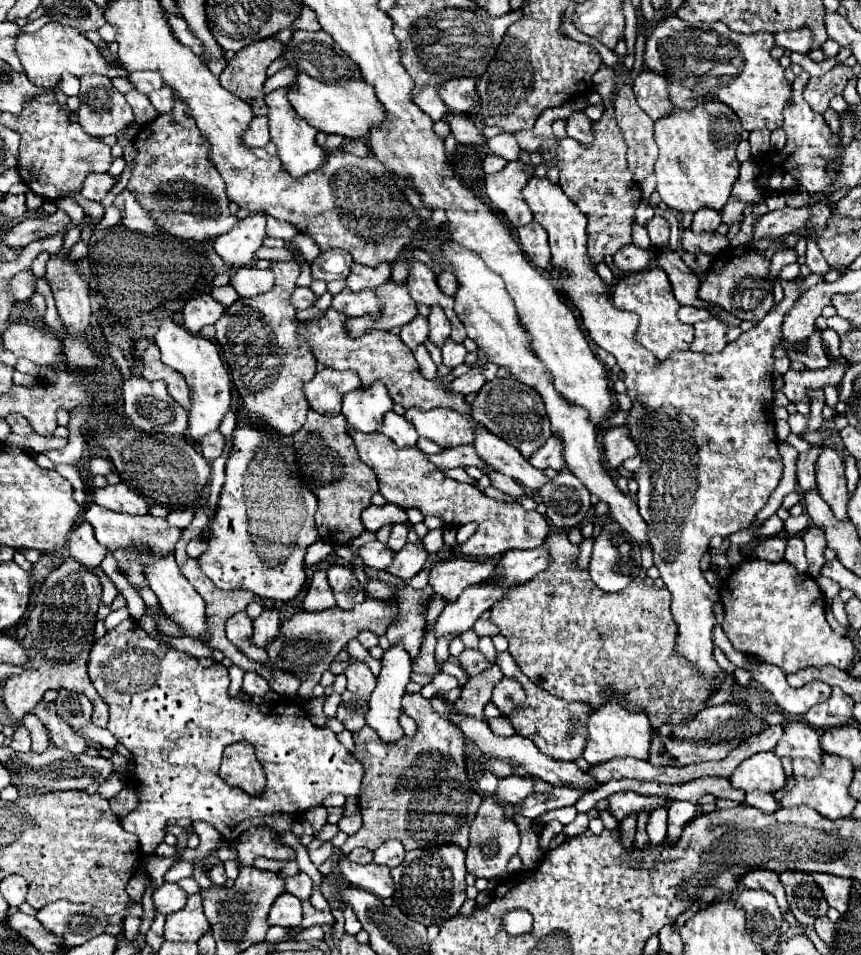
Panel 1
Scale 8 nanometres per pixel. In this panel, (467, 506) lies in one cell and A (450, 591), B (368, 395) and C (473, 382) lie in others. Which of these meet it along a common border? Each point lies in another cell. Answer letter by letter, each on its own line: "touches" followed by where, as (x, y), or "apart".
A: touches (473, 558)
B: touches (362, 431)
C: apart

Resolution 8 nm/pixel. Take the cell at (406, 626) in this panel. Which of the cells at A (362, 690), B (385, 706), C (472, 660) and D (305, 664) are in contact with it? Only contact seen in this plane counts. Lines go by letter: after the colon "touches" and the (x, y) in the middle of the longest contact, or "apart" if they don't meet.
A: apart
B: touches (404, 648)
C: apart
D: touches (387, 602)

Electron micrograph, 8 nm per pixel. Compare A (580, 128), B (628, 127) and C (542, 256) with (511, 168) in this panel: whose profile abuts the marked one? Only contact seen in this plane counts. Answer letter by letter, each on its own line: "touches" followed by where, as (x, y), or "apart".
A: apart
B: apart
C: touches (524, 224)

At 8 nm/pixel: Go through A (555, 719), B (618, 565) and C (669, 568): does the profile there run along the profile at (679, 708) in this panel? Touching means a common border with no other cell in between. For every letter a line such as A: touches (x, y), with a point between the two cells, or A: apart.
A: touches (540, 686)
B: touches (605, 590)
C: touches (675, 643)

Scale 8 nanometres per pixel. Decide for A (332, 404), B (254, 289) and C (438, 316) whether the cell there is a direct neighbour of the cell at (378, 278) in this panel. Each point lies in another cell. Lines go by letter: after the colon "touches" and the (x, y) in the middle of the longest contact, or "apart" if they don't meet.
A: apart
B: apart
C: apart

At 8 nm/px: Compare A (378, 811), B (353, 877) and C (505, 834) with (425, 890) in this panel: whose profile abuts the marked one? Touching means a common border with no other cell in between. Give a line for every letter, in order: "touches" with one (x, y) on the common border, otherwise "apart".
A: touches (438, 845)
B: touches (392, 882)
C: touches (465, 862)

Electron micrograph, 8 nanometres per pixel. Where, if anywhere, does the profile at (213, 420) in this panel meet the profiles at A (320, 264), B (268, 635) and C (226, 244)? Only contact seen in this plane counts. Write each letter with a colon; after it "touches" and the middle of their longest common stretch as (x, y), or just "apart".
A: apart
B: apart
C: apart

